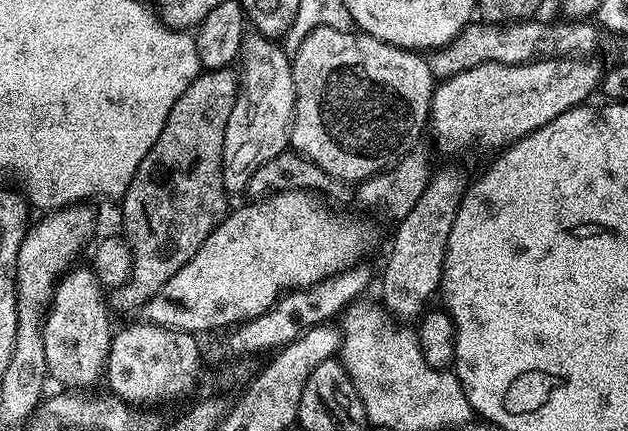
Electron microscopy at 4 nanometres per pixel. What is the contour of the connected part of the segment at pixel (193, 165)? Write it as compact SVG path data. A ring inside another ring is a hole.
M233 67L199 71L195 80L184 90L184 94L176 98L176 106L172 106L168 122L164 122L164 130L160 130L160 138L156 138L144 162L140 162L125 196L120 200L121 231L134 255L134 270L129 283L113 289L112 304L115 309L118 307L120 311L126 312L129 308L138 310L143 304L147 304L158 293L160 286L164 286L164 282L168 282L168 278L172 278L172 274L176 274L176 270L180 270L180 266L187 264L192 254L200 250L208 234L212 234L212 230L228 214L222 155L224 134L228 130L228 118L232 118L232 106L236 106L239 87L240 76Z

